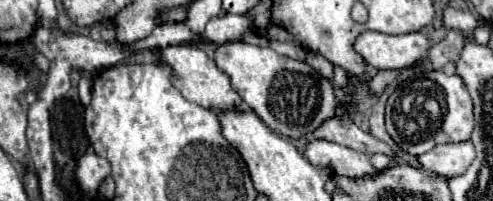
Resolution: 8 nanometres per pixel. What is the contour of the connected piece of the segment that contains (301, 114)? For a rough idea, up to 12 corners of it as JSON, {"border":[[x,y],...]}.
{"border":[[226,40],[216,66],[278,134],[308,138],[334,90],[306,62]]}

